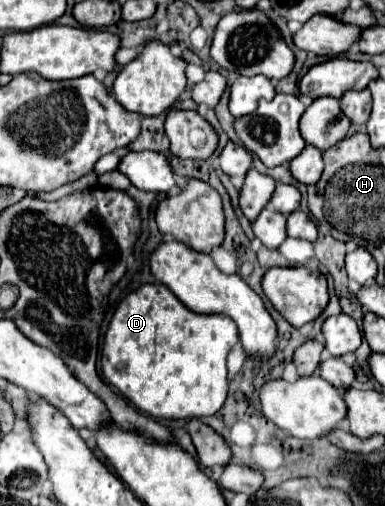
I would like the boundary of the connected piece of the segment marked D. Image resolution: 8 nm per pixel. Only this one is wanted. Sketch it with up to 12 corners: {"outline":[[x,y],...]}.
{"outline":[[128,294],[102,374],[140,412],[214,416],[232,318]]}

